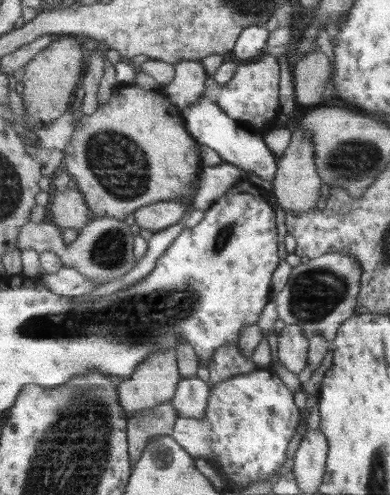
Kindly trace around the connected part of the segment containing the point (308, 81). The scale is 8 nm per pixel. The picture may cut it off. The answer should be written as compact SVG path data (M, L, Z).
M319 50L299 59L293 65L292 74L296 107L318 105L329 76L330 65L327 57Z

